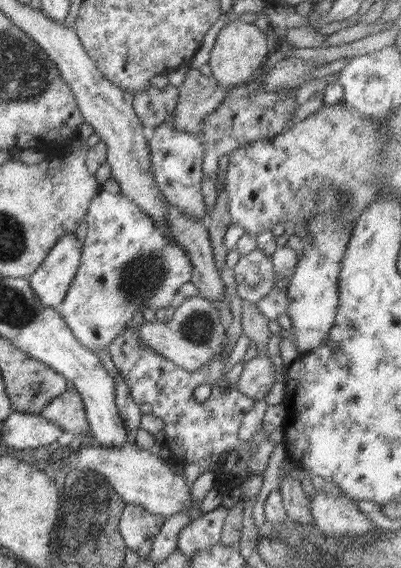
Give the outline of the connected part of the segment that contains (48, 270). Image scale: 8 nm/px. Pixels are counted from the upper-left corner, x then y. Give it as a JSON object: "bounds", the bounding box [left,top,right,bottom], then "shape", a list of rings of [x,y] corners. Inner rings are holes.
{"bounds":[28,233,82,309],"shape":[[[75,233],[61,236],[38,269],[28,277],[32,292],[42,306],[59,309],[80,267],[82,246]]]}

